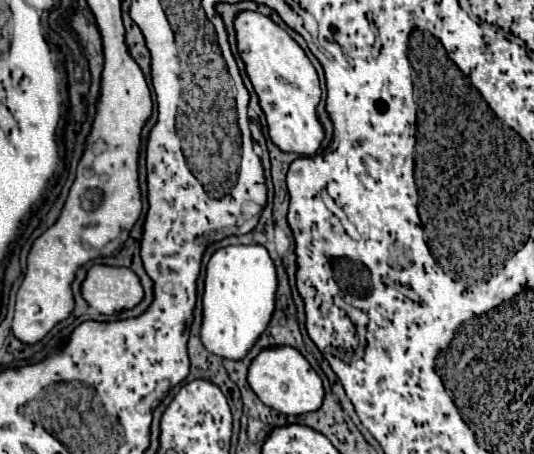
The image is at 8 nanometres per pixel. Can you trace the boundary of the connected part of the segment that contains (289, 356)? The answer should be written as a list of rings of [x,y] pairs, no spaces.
[[[294,347],[264,349],[248,369],[248,383],[252,391],[272,409],[284,415],[304,415],[318,411],[324,401],[324,387],[320,375]]]

